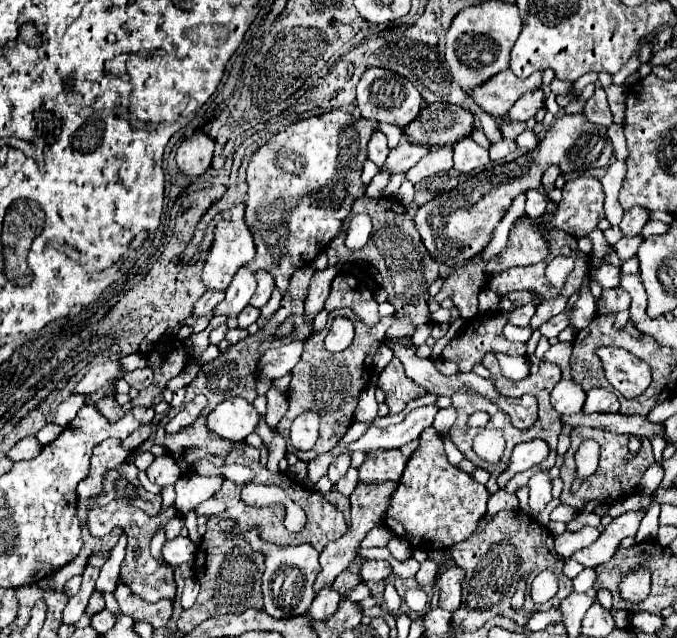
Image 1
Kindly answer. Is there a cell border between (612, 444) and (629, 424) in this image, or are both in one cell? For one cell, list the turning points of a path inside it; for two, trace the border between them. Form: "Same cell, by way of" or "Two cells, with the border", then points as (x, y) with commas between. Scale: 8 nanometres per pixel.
Two cells, with the border (573, 428), (582, 426), (594, 427), (597, 429), (604, 429), (605, 431), (610, 431), (611, 433), (625, 434), (630, 436)

